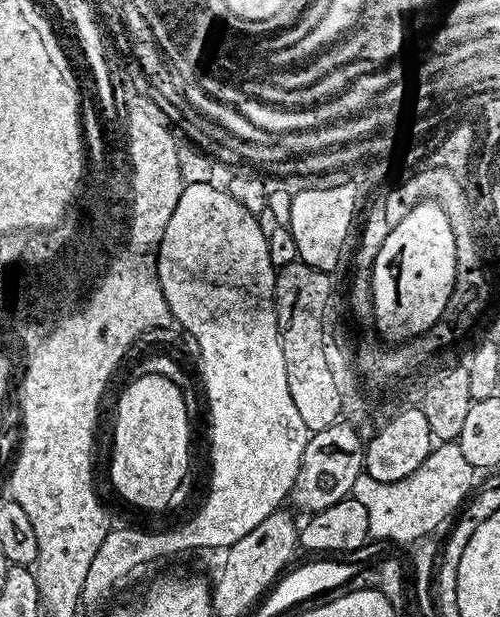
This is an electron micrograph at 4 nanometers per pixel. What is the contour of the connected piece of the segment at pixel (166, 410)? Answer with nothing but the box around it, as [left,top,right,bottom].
[111,375,191,508]

